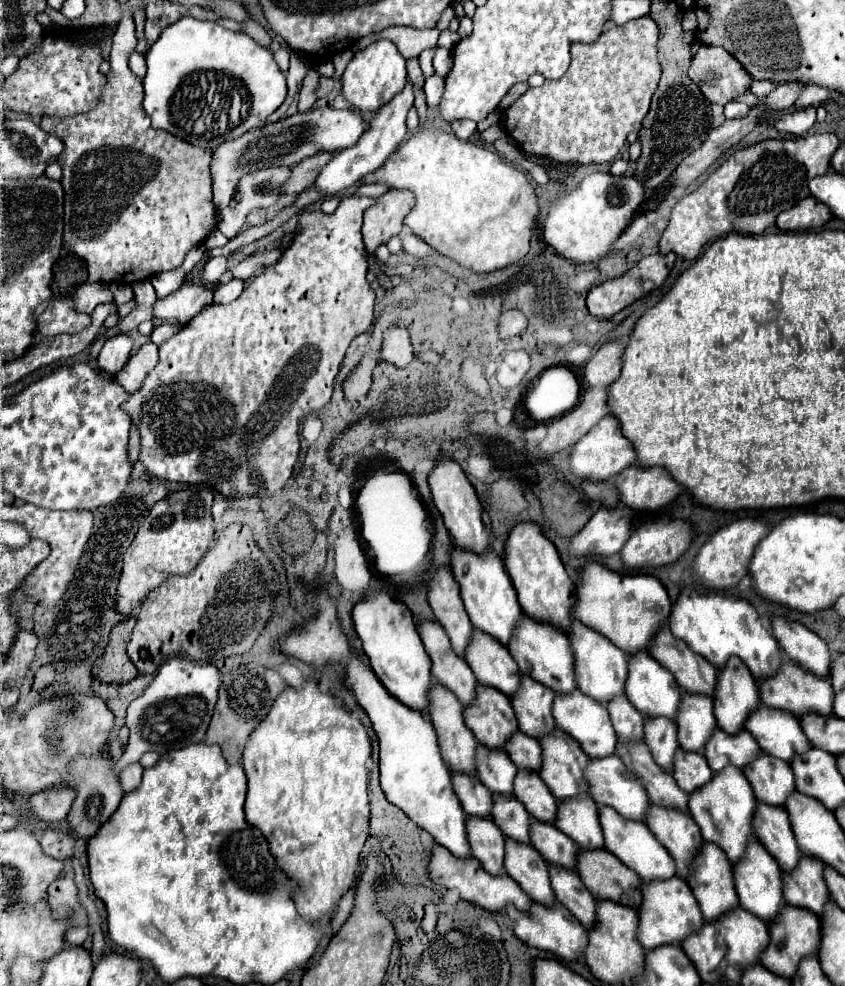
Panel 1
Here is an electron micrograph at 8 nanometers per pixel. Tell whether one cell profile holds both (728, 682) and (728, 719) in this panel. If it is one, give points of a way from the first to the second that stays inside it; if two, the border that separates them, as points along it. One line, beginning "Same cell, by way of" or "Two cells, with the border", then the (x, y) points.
Same cell, by way of (726, 701)

